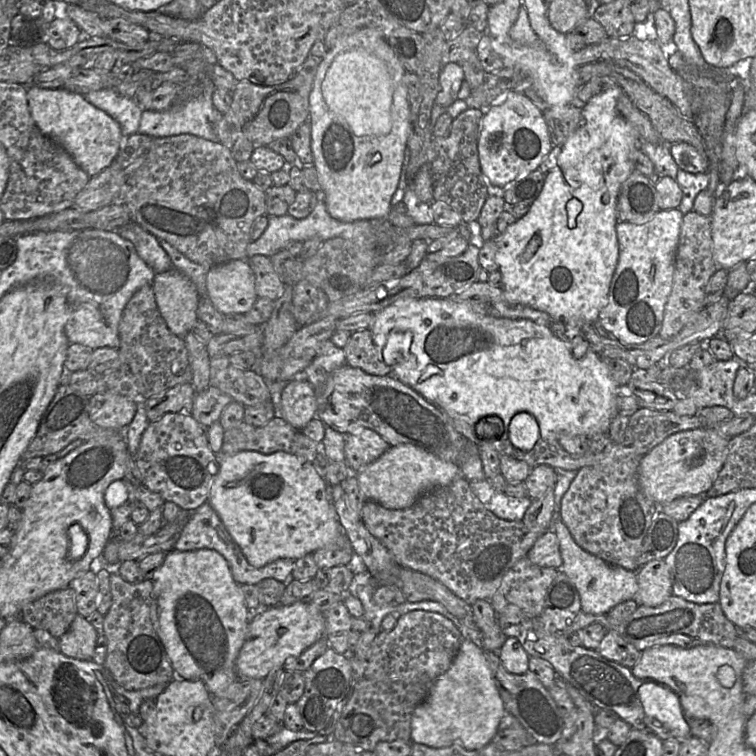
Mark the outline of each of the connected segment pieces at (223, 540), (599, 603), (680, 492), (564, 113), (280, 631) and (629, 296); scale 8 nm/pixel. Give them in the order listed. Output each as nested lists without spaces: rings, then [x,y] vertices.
[[[204,503],[191,513],[191,516],[182,529],[174,549],[178,551],[192,551],[198,549],[212,549],[220,553],[228,562],[232,576],[237,584],[257,585],[265,579],[275,579],[284,582],[292,574],[295,561],[288,558],[277,559],[262,568],[254,568],[249,564],[238,544],[233,540],[223,525],[217,513],[209,503]]]
[[[561,518],[555,519],[551,529],[559,541],[563,560],[557,570],[565,573],[574,583],[580,596],[581,610],[587,614],[606,615],[616,605],[634,599],[638,591],[637,572],[611,565],[581,548],[570,534]]]
[[[712,427],[686,430],[670,435],[641,458],[638,481],[643,494],[658,506],[680,497],[705,494],[723,467],[729,442],[729,438]]]
[[[572,105],[547,107],[543,111],[543,117],[554,146],[562,146],[581,124],[580,110]]]
[[[310,603],[277,605],[253,614],[254,619],[249,623],[247,639],[235,662],[239,680],[264,680],[269,673],[283,667],[287,659],[298,657],[325,636],[324,615]]]
[[[679,208],[661,209],[644,224],[617,222],[619,258],[608,302],[598,319],[613,338],[623,343],[641,344],[658,335],[672,290],[683,215]]]

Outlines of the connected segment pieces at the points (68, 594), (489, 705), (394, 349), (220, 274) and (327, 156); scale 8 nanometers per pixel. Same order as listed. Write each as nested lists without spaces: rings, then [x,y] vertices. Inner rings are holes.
[[[68,586],[27,603],[18,618],[33,629],[46,630],[59,639],[77,615],[75,592]]]
[[[464,638],[450,668],[437,678],[427,698],[413,711],[411,742],[436,749],[457,745],[479,751],[491,743],[505,714],[484,650]]]
[[[450,298],[400,299],[373,314],[368,329],[394,377],[442,411],[453,411],[473,422],[488,415],[499,417],[504,423],[503,437],[512,417],[520,412],[527,412],[536,419],[542,440],[559,441],[561,434],[582,435],[588,439],[609,434],[610,424],[618,414],[620,387],[590,346],[585,355],[577,359],[545,324],[530,319],[482,315],[473,311],[470,304]]]
[[[246,259],[211,267],[206,288],[211,303],[223,315],[244,315],[258,299],[255,275]]]
[[[361,28],[337,40],[318,64],[309,95],[309,124],[314,167],[323,200],[331,217],[341,222],[387,218],[395,227],[415,225],[407,214],[394,211],[391,199],[398,187],[407,147],[410,105],[404,84],[405,69],[393,50],[373,28]]]

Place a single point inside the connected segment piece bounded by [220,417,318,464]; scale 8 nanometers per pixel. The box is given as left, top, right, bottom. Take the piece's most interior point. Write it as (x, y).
(278, 435)

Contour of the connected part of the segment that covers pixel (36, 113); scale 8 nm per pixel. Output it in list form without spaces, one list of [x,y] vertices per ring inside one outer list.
[[[29,85],[27,101],[40,131],[62,146],[90,177],[99,174],[116,159],[124,138],[121,127],[110,115],[88,102],[84,95],[64,88],[45,89]]]

